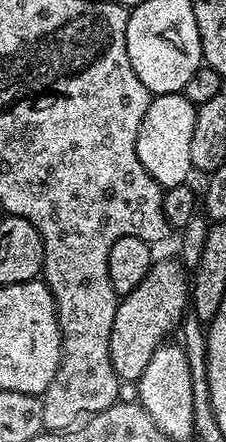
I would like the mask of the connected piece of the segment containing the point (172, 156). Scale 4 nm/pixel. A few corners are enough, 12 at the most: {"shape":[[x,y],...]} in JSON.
{"shape":[[156,94],[135,151],[162,190],[186,184],[197,106]]}

